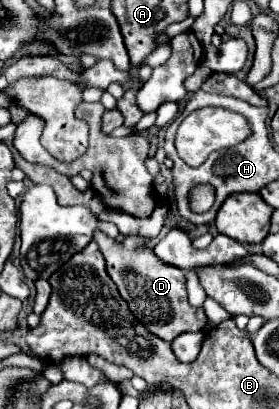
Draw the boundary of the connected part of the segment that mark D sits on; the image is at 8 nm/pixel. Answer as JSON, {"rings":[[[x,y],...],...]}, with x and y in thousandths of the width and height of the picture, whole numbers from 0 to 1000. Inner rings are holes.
{"rings":[[[348,565],[333,584],[348,589],[384,638],[391,677],[412,687],[470,765],[534,804],[534,814],[548,814],[556,824],[577,824],[599,839],[620,839],[620,829],[642,824],[649,814],[699,814],[735,804],[742,795],[735,760],[685,751],[670,736],[663,667],[563,633],[548,614],[491,614],[491,604],[513,599],[527,584],[448,579],[434,594],[419,594],[412,584],[384,579],[369,565]]]}

